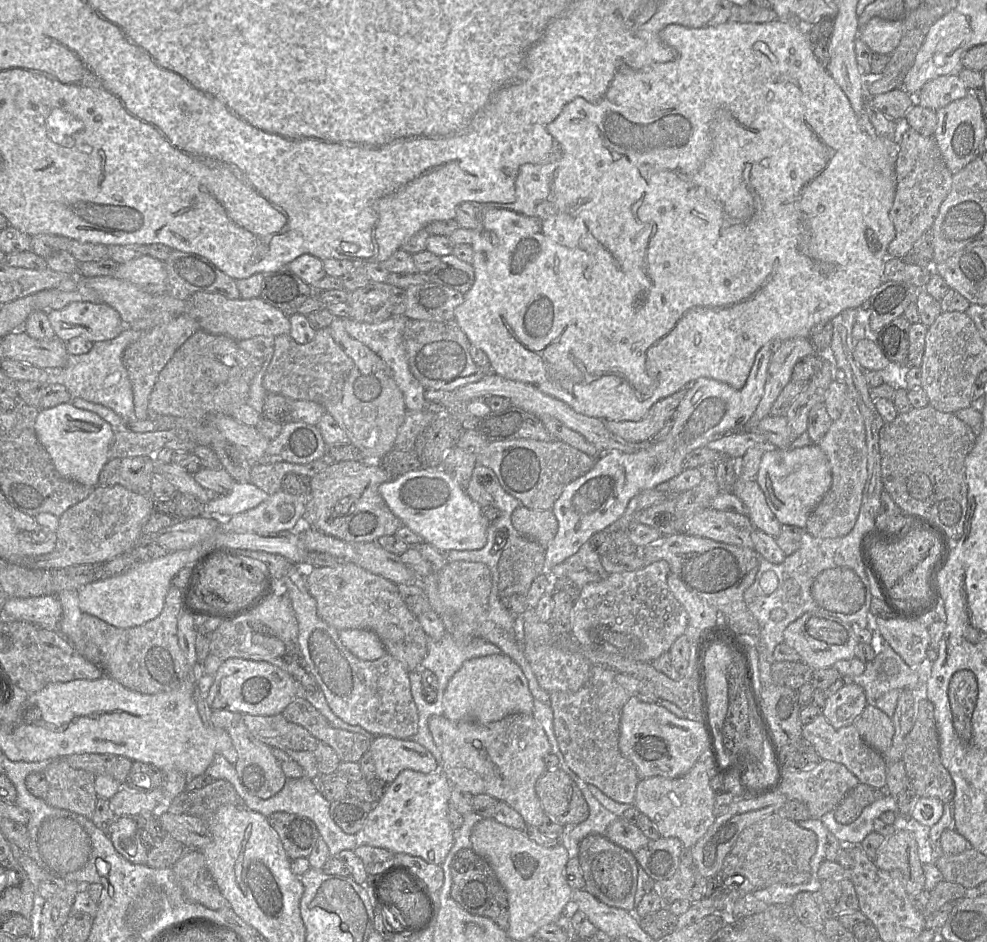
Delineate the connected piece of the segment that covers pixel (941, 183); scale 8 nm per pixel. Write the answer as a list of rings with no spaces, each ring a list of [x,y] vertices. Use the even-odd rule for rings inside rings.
[[[912,128],[899,143],[895,170],[897,187],[889,215],[896,234],[887,251],[890,257],[902,259],[922,234],[932,228],[940,205],[951,190],[954,174],[948,169],[933,136],[923,136]]]

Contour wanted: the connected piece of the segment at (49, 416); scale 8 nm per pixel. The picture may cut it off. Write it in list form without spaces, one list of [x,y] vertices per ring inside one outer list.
[[[70,403],[40,409],[34,428],[38,441],[63,478],[90,487],[99,485],[99,474],[109,460],[109,450],[116,429],[97,414],[78,409]]]

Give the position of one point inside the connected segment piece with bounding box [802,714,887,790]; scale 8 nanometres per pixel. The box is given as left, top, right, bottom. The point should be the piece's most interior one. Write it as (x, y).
(844, 745)

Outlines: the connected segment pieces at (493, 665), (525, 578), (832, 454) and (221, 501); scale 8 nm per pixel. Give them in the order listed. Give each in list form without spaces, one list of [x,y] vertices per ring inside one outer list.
[[[503,653],[465,661],[443,694],[444,716],[451,721],[474,720],[488,724],[511,714],[533,714],[533,707],[527,678],[520,666]]]
[[[523,535],[508,536],[498,562],[499,584],[498,595],[500,599],[520,594],[526,596],[532,582],[545,571],[545,549],[536,541]]]
[[[847,395],[844,401],[840,417],[833,421],[817,445],[829,461],[832,484],[808,517],[804,530],[816,538],[843,537],[853,529],[857,521],[868,477],[868,452],[864,420],[856,401],[850,395]]]
[[[236,482],[226,495],[213,495],[207,502],[212,517],[227,518],[257,507],[269,495],[254,484]]]

